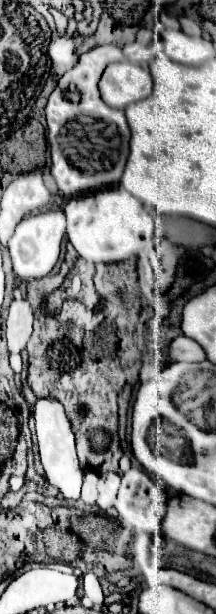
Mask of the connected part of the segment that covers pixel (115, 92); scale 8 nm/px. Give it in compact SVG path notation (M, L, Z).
M130 62L110 64L100 80L102 100L112 108L126 108L132 102L148 98L150 92L152 92L150 72Z

